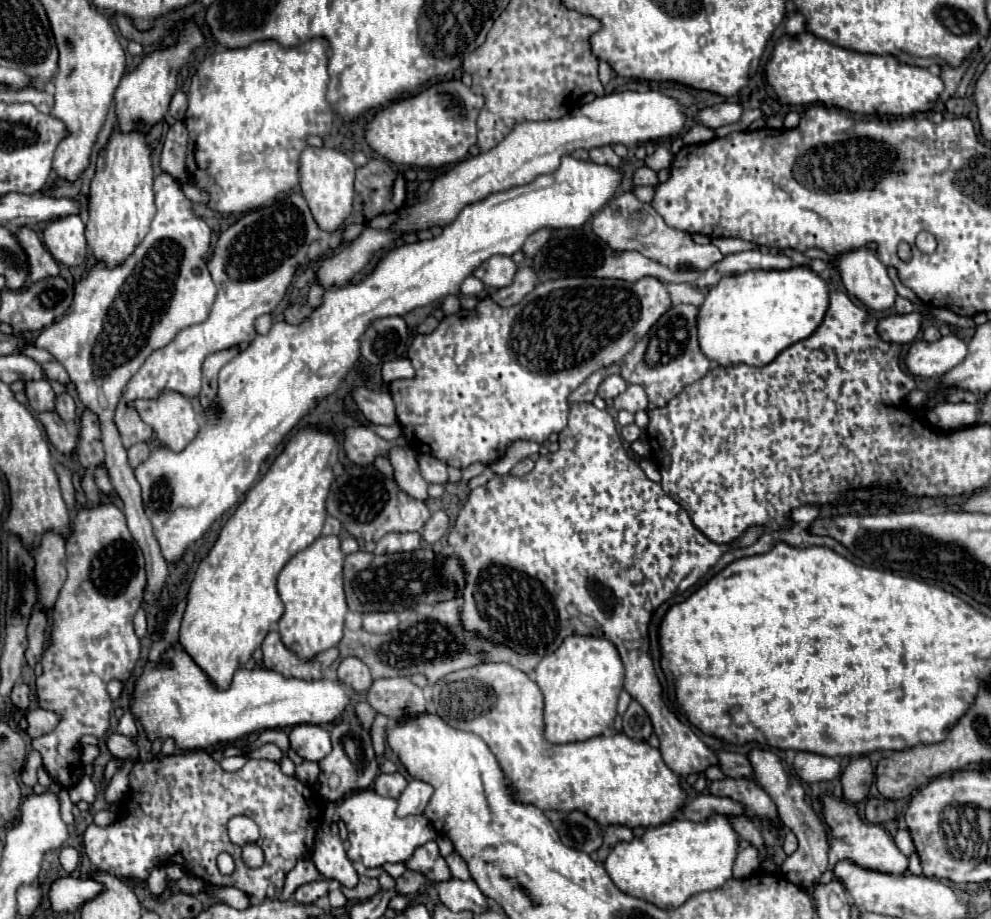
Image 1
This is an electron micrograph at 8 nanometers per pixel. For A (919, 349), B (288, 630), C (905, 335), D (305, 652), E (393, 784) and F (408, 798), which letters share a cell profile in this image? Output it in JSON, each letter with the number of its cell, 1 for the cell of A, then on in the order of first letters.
{"A":1,"B":2,"C":3,"D":2,"E":4,"F":5}

